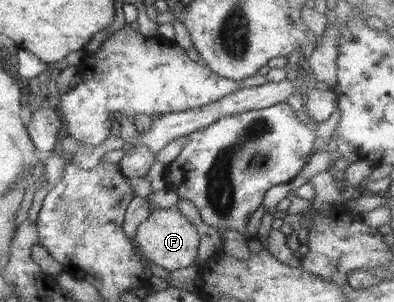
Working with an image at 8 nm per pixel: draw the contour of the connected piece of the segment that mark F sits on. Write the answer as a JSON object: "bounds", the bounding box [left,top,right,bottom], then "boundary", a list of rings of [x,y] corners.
{"bounds":[135,207,199,272],"boundary":[[[175,207],[169,209],[156,208],[150,209],[149,215],[137,226],[135,241],[142,255],[149,262],[169,272],[194,264],[193,260],[197,255],[197,245],[199,245],[199,235],[195,226]]]}

